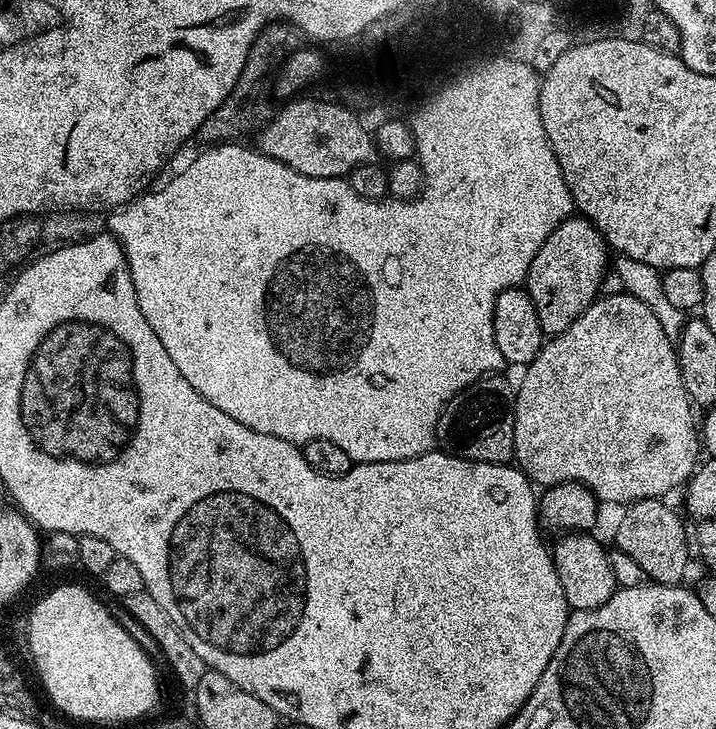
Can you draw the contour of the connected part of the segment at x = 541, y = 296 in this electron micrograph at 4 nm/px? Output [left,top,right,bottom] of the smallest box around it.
[526,214,609,337]

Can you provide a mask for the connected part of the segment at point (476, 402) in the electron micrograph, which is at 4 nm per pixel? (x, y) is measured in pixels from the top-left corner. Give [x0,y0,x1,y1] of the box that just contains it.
[436,374,516,464]

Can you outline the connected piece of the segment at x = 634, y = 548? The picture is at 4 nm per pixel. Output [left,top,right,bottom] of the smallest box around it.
[615,498,690,585]

